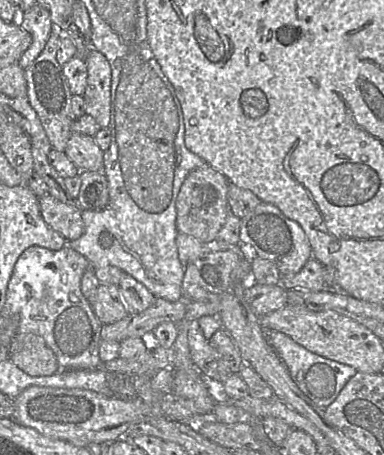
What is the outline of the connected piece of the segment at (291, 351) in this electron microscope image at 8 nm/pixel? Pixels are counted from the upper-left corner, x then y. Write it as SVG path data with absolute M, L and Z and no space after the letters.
M265 331L265 338L285 364L292 380L301 393L301 397L317 410L324 410L329 406L337 398L346 383L357 373L351 366L310 352L281 332Z

